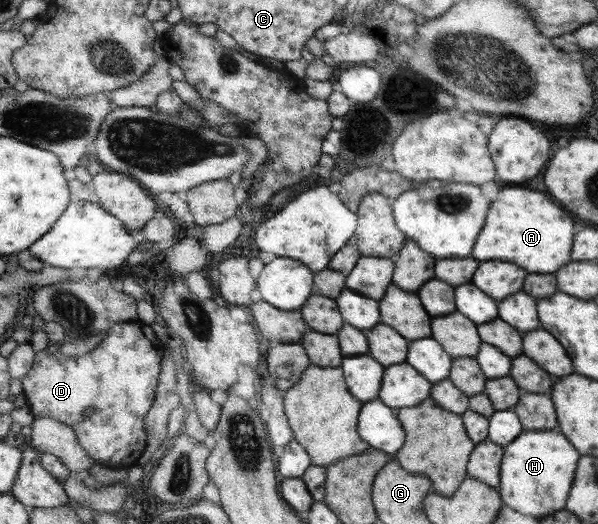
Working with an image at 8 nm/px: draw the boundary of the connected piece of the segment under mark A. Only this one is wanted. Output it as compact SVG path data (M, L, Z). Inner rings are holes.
M506 187L498 193L496 201L492 201L492 211L488 211L488 227L484 227L484 235L476 239L476 251L472 251L472 257L480 261L498 259L520 263L520 267L528 273L554 273L570 261L572 235L572 219L546 195L530 189Z

